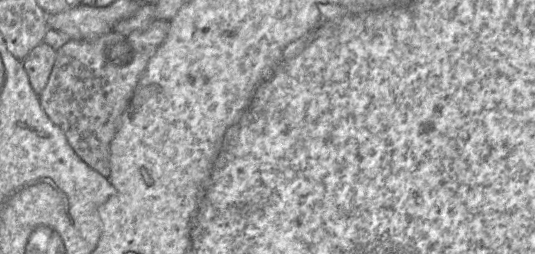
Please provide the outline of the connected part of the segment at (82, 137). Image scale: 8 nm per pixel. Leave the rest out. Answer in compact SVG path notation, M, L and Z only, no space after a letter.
M156 19L147 29L128 35L112 31L92 40L71 39L56 50L47 85L38 96L40 105L63 131L75 153L107 179L111 171L111 142L148 61L165 40L169 29L169 20Z

